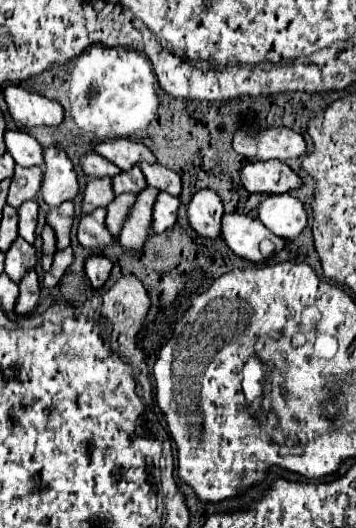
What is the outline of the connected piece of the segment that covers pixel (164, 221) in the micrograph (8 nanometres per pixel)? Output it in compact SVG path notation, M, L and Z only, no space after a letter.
M159 192L153 206L151 230L155 234L163 234L165 230L169 230L177 220L177 210L179 210L179 198L169 196L167 192Z

